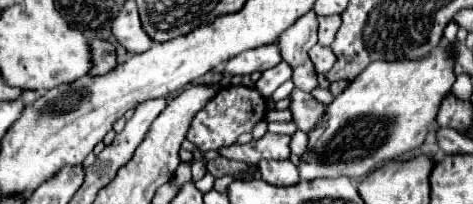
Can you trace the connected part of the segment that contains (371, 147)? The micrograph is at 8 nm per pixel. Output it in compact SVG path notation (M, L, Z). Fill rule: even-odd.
M444 37L436 51L420 59L370 63L328 107L322 127L308 137L308 151L300 157L300 177L366 177L378 163L416 149L436 121L444 97L452 91L456 53Z

